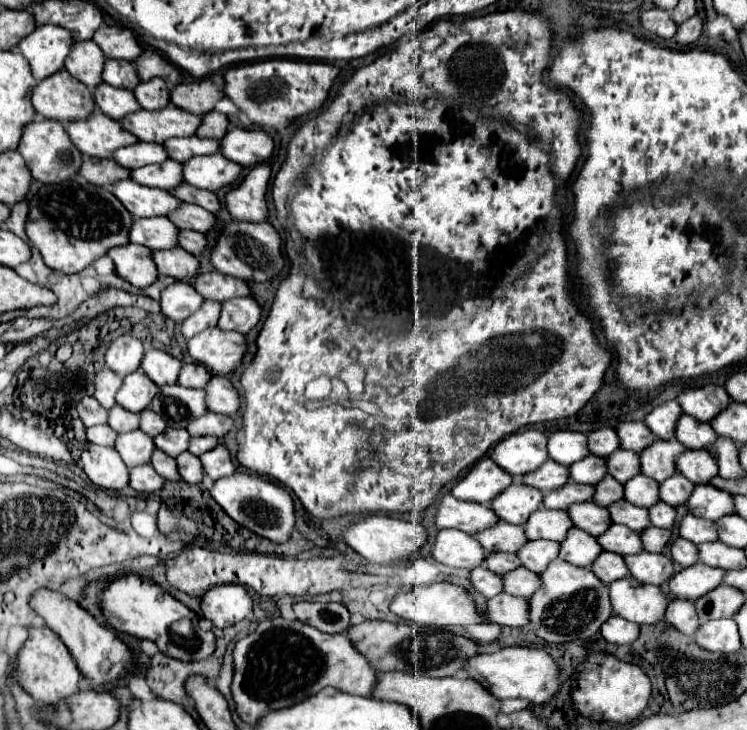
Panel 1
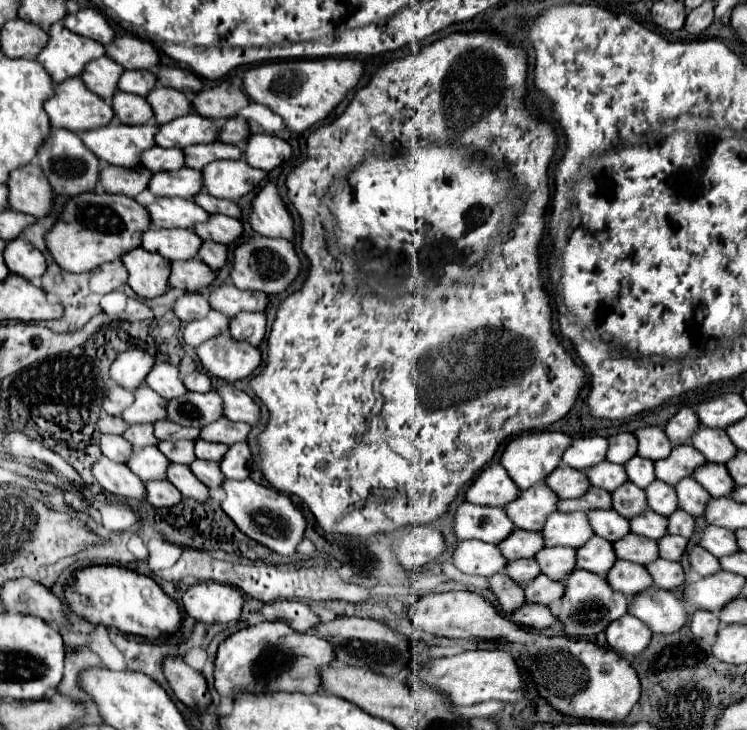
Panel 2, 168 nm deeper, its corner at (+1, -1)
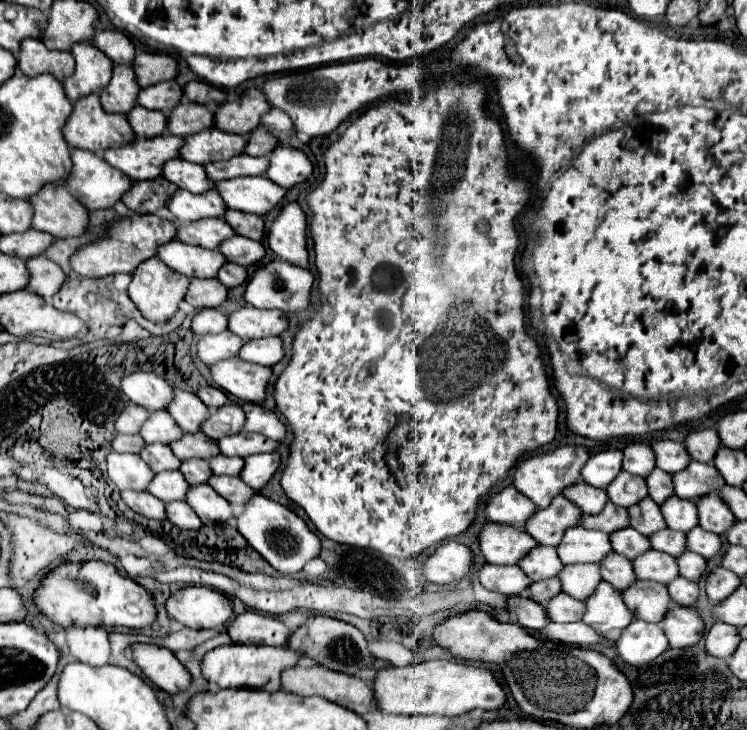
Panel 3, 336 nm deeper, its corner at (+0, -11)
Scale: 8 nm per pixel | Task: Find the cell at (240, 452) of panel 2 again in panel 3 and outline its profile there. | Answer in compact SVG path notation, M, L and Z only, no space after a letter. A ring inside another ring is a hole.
M277 452L269 454L253 454L245 458L245 466L239 474L239 478L253 490L261 490L267 480L275 474L275 470L281 464L281 456Z

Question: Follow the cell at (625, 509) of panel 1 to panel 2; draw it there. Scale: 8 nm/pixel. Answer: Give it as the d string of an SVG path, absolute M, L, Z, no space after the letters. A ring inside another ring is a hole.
M646 510L642 516L636 516L630 520L630 528L634 534L640 534L652 540L660 540L668 532L668 518L652 510Z

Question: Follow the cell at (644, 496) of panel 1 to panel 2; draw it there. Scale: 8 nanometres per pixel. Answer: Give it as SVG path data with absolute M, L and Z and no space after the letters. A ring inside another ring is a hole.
M654 480L654 482L646 488L646 494L648 494L648 506L650 506L656 514L670 516L674 510L678 510L676 490L674 490L672 486L668 486L666 482Z

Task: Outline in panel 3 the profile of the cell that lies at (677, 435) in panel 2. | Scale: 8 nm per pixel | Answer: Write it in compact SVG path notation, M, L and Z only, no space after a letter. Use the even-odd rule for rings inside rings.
M697 430L697 432L691 432L687 438L685 438L685 448L689 452L689 456L693 460L699 460L699 462L707 462L711 464L713 458L715 458L715 452L717 448L721 446L721 440L717 436L715 430Z

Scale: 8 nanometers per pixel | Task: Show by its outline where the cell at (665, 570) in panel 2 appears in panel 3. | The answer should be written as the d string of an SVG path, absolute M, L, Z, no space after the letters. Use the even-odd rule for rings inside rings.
M677 576L673 582L669 582L667 590L669 590L671 600L679 606L693 606L699 596L697 584L691 580L685 580L683 576Z

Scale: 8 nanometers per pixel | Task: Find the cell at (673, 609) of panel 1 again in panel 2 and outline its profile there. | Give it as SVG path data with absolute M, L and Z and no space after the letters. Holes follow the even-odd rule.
M698 610L690 618L690 630L692 630L692 634L696 634L696 638L712 640L718 634L718 630L720 630L720 618L714 612Z

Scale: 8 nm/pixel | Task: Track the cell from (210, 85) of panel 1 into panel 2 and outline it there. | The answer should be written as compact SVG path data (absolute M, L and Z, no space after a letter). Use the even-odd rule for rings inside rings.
M230 76L222 84L214 88L202 90L194 100L194 110L202 116L214 120L228 120L234 118L244 106L250 104L250 98L244 92L242 76Z

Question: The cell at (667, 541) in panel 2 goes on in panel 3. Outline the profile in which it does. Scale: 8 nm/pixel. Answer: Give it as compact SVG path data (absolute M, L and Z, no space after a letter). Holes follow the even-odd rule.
M685 550L679 558L677 558L677 566L679 566L679 574L687 580L697 580L705 568L707 568L707 560L695 552Z

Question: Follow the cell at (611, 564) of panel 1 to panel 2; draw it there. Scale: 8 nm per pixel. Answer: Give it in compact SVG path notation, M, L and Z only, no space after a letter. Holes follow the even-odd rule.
M618 560L616 566L608 572L608 584L622 592L624 596L632 598L636 594L640 594L642 590L650 588L654 582L652 582L652 576L648 574L648 570L640 564L632 564L632 562L624 562L624 560Z

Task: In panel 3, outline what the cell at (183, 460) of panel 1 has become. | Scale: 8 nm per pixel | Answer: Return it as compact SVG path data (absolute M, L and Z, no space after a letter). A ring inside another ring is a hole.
M213 474L209 480L207 480L207 484L219 494L219 496L223 496L227 502L231 502L231 504L245 504L249 498L251 498L251 494L253 494L253 490L249 490L249 486L247 484L243 484L237 476L217 476L217 474Z

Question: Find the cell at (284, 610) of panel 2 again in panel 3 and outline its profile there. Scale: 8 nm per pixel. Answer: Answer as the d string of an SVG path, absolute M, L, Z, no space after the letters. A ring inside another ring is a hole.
M253 610L239 614L227 632L237 644L285 646L289 642L289 628L279 618Z

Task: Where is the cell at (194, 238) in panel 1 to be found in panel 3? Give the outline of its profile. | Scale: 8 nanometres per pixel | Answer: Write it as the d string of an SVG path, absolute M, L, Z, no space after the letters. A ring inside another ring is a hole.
M231 262L223 264L221 270L217 272L217 280L221 284L225 284L227 288L233 288L233 286L243 284L245 278L247 278L247 270L243 266L237 266L237 264L231 264Z

